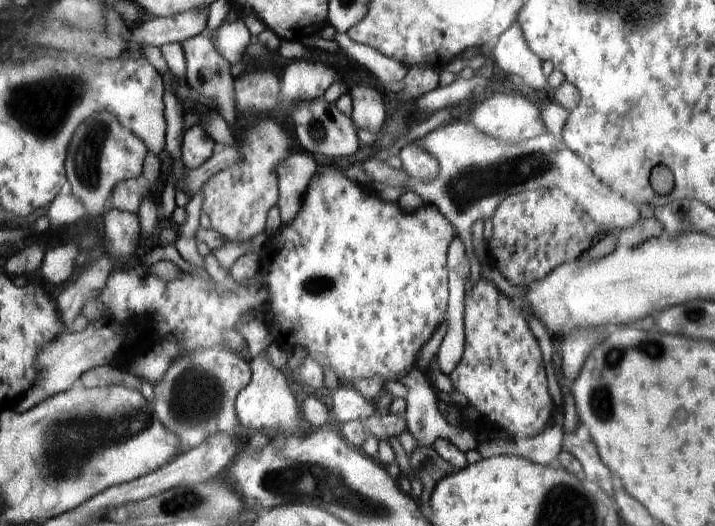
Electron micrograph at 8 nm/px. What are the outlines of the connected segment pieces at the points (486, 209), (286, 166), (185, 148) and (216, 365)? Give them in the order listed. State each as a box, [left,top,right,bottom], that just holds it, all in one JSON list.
[[413,121,641,287],[277,152,318,224],[181,126,215,169],[151,349,251,454]]

